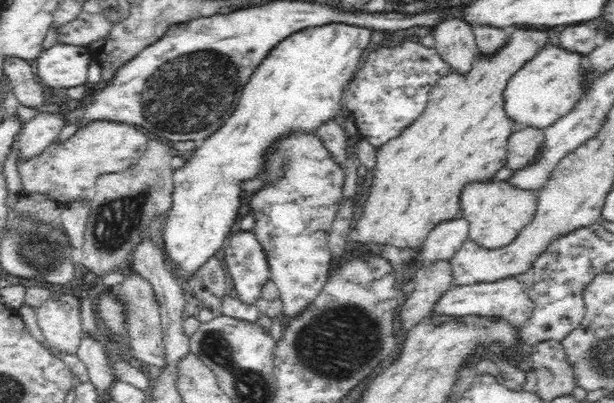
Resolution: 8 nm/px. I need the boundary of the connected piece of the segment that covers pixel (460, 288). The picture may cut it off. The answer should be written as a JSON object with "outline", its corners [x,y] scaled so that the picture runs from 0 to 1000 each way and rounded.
{"outline":[[[827,685],[816,695],[801,700],[782,700],[779,705],[739,707],[717,734],[717,744],[702,769],[702,784],[762,784],[779,782],[785,787],[818,787],[821,797],[827,797],[831,806],[847,814],[863,789],[871,754],[866,747],[866,717],[863,710],[837,685]]]}

